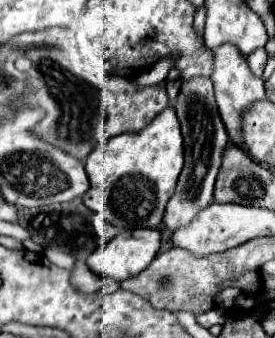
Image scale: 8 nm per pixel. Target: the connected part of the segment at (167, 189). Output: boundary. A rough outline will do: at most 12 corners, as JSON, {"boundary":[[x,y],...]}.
{"boundary":[[173,106],[85,160],[83,204],[157,228],[183,168]]}

